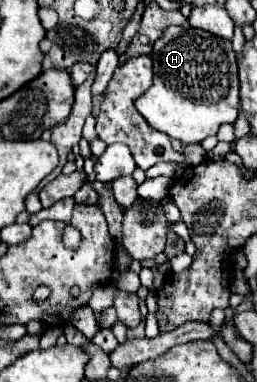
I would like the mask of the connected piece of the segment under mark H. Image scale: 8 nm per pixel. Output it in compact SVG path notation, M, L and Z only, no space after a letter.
M189 25L167 27L163 35L155 41L153 51L153 85L145 91L143 97L135 101L137 111L145 117L145 121L169 135L169 139L177 139L181 143L201 143L209 135L217 135L223 123L233 123L239 113L239 79L237 79L237 59L231 49L231 41L219 39L203 29L195 29Z

